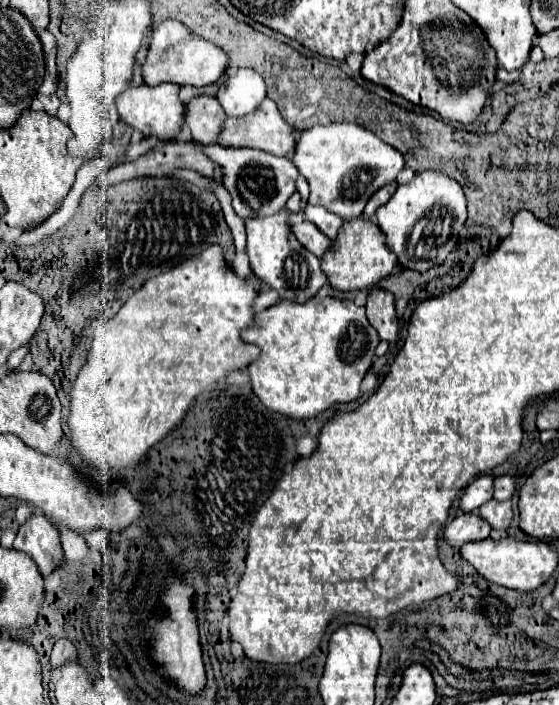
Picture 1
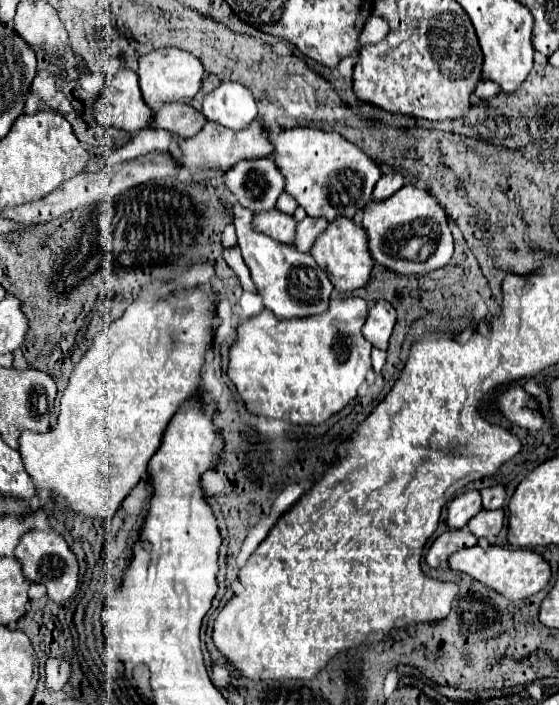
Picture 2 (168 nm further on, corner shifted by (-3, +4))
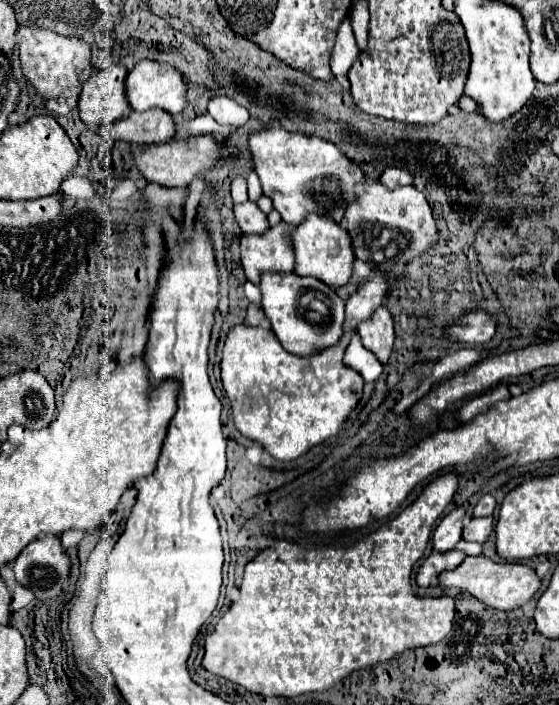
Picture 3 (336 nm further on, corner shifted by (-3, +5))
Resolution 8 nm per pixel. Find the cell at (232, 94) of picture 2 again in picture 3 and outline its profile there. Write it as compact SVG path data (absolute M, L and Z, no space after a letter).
M218 95L212 97L208 103L208 113L222 125L228 125L232 129L240 129L248 123L250 113L246 107L238 105L234 99L226 97L226 95Z

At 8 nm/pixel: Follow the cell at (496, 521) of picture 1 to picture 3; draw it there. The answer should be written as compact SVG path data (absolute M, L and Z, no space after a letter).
M472 517L470 523L464 527L462 539L484 543L492 531L494 531L494 517Z

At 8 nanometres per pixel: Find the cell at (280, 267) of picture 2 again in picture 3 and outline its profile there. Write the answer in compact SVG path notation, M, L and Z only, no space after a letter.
M262 273L260 275L260 295L264 313L272 325L282 347L290 353L310 355L322 347L338 343L342 337L344 321L344 299L336 291L324 285L316 277L300 277L298 273Z

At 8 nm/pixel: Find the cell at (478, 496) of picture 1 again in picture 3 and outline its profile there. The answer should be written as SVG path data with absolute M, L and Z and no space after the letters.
M456 507L454 511L450 511L438 523L438 527L434 531L434 537L432 537L432 543L434 543L436 551L448 551L448 549L456 547L456 543L462 537L462 521L464 521L464 517L466 517L464 507Z

